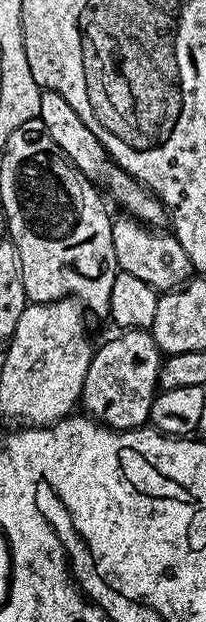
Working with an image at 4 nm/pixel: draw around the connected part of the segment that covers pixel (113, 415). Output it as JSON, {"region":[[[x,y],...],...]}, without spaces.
{"region":[[[143,328],[121,330],[116,333],[114,340],[94,351],[91,366],[87,368],[87,378],[83,378],[80,407],[97,423],[115,432],[130,432],[132,428],[144,428],[149,424],[149,415],[153,399],[158,394],[157,379],[161,369],[163,353],[155,342],[152,331]]]}

